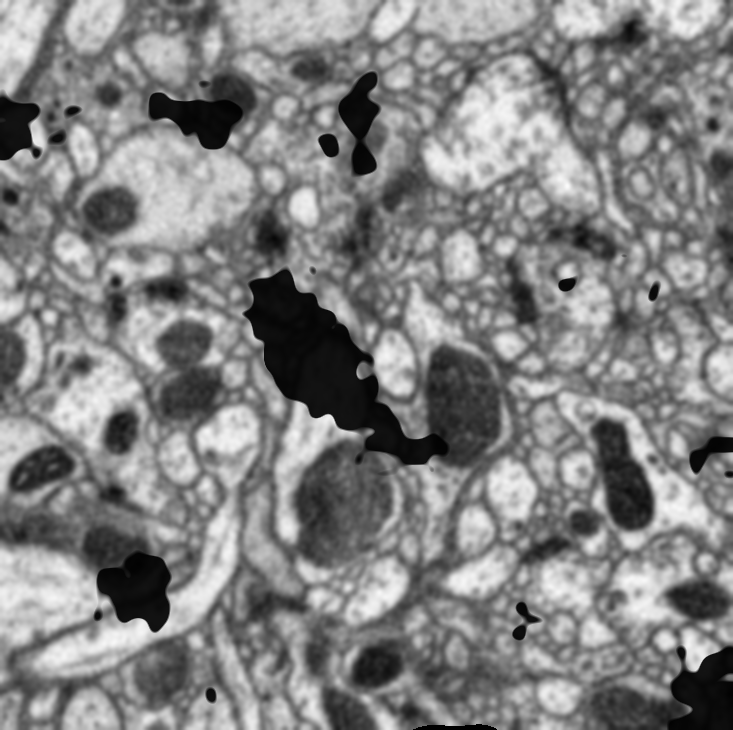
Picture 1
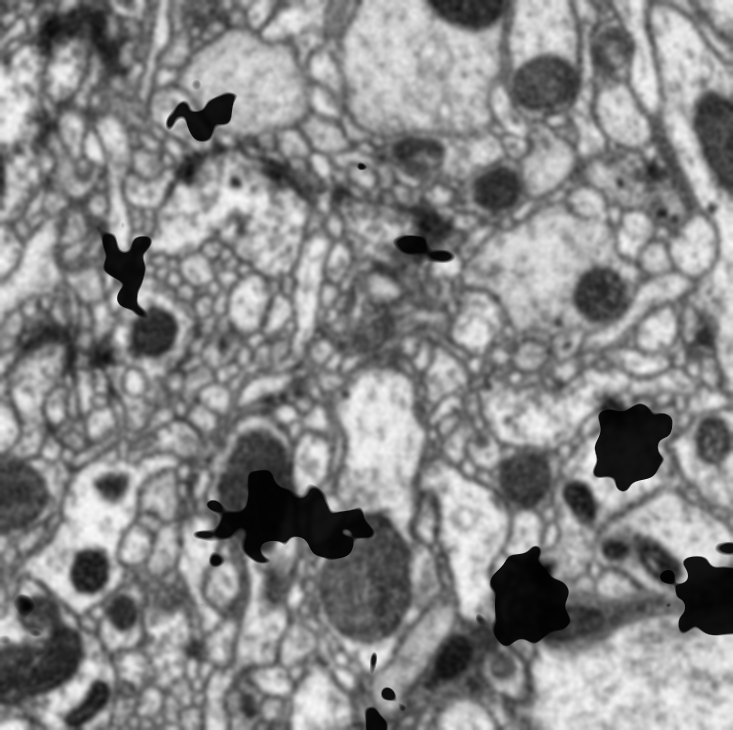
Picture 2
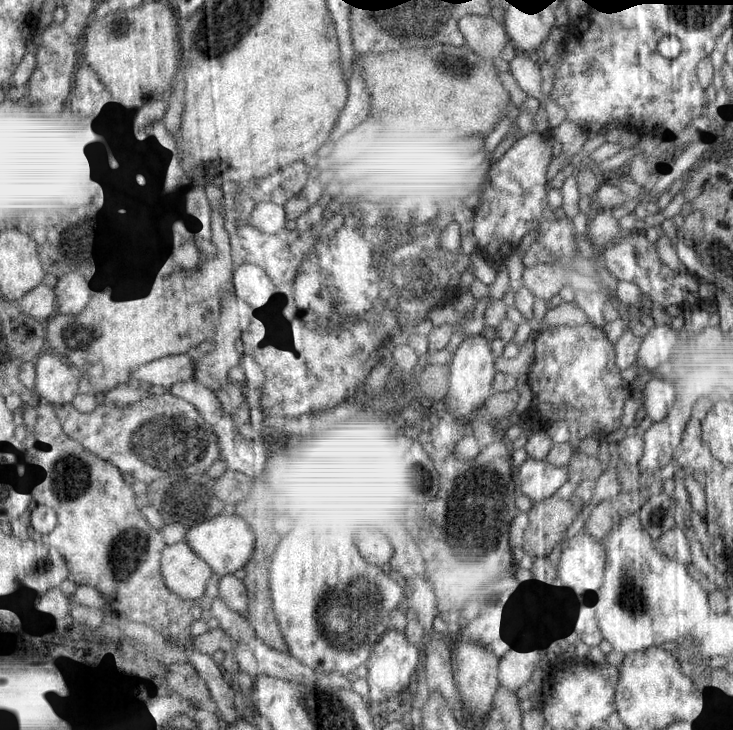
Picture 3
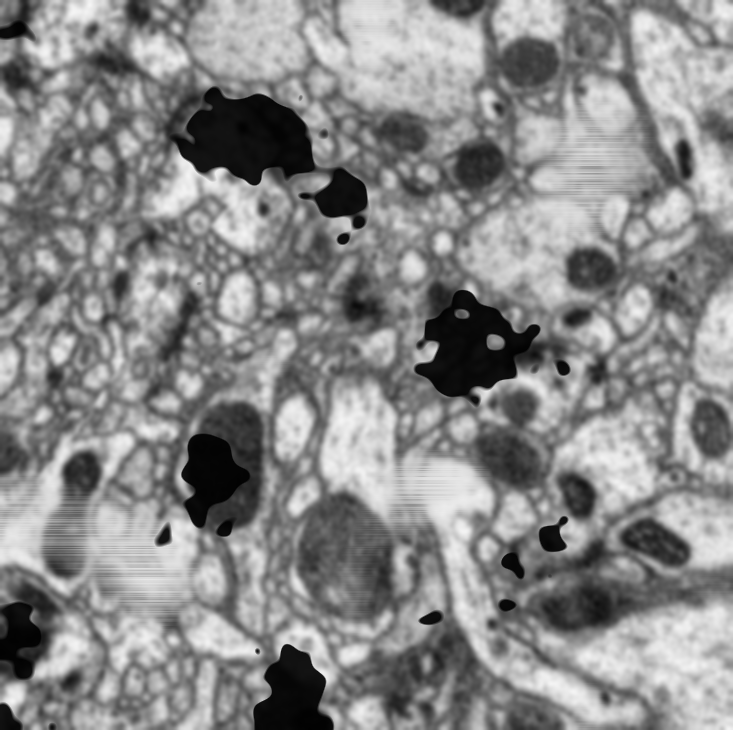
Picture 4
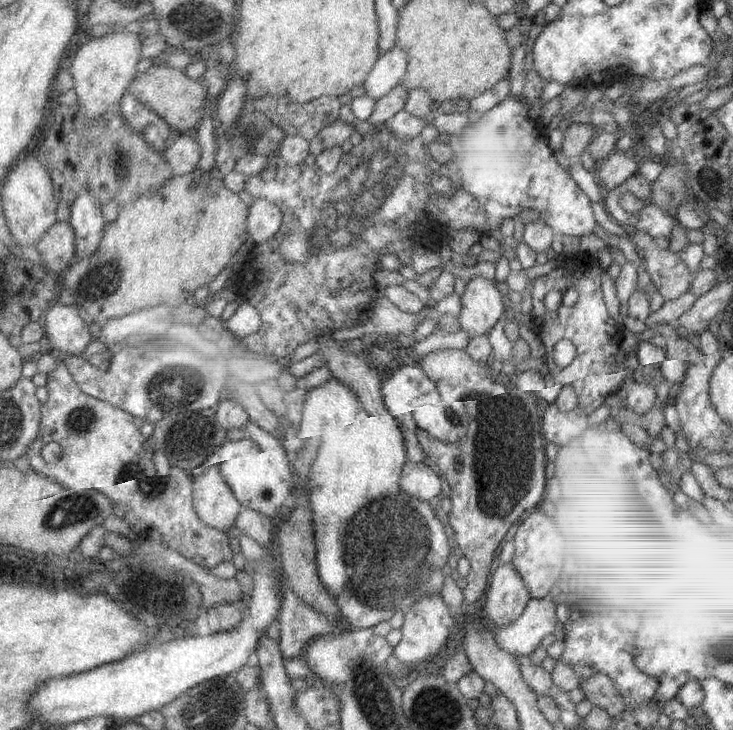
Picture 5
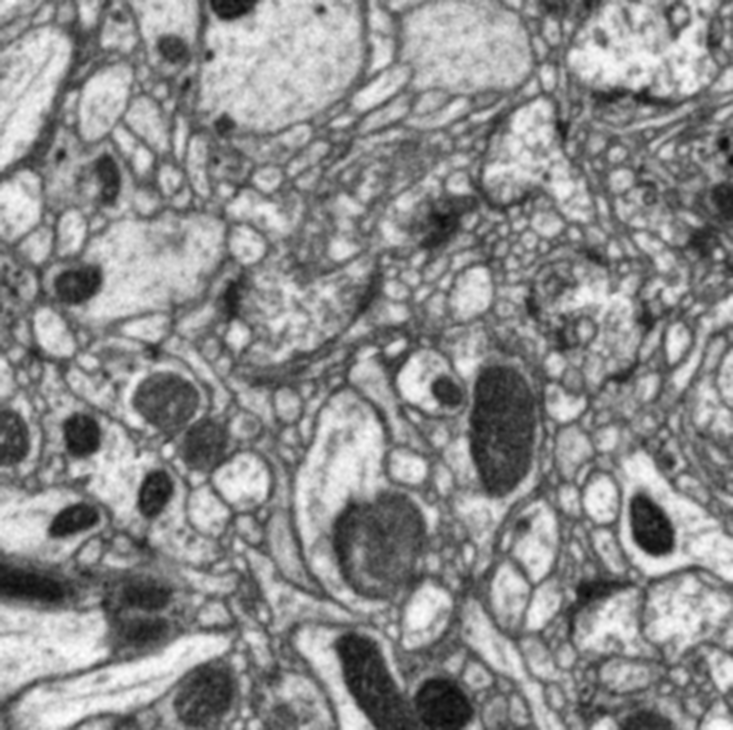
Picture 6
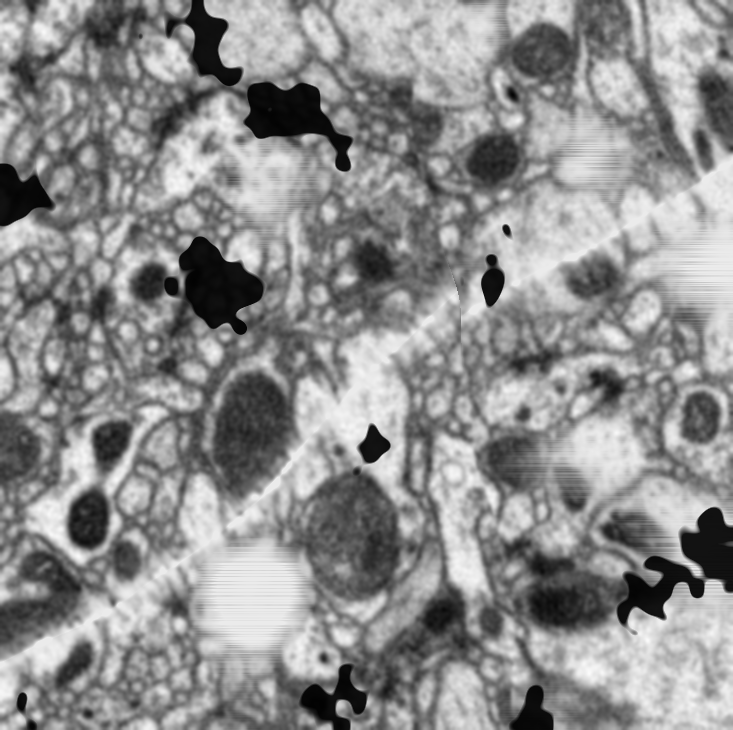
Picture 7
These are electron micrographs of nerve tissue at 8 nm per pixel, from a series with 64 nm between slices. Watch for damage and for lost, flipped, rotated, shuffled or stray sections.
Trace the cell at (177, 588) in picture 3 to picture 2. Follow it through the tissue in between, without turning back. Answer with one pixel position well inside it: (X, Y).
(524, 536)

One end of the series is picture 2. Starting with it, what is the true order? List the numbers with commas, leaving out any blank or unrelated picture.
2, 7, 4, 1, 5, 6, 3

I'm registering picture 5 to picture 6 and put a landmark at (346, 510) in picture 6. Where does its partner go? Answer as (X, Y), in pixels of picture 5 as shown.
(356, 518)

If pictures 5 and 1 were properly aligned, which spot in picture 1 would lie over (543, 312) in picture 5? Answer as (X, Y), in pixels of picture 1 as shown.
(528, 283)

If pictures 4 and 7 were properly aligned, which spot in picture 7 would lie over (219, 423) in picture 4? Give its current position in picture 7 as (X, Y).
(242, 392)

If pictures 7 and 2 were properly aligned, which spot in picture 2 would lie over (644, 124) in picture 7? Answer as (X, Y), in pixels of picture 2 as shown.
(650, 157)

